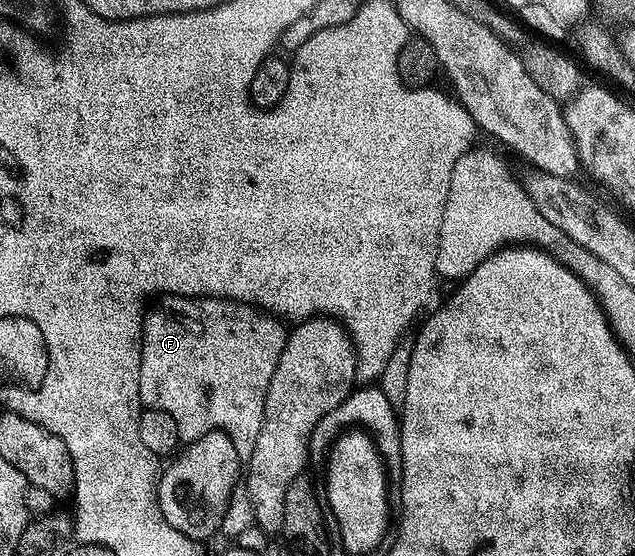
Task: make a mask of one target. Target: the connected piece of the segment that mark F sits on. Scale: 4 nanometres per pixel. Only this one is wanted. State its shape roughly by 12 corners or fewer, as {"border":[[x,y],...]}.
{"border":[[231,299],[143,316],[140,404],[180,440],[261,433],[288,328]]}

